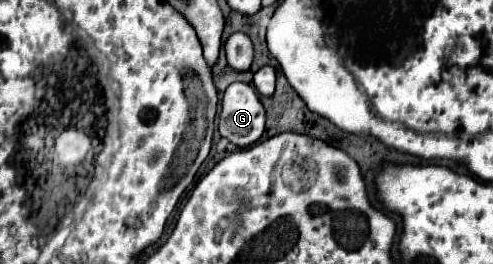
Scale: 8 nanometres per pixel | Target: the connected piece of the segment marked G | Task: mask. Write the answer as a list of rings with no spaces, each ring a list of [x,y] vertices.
[[[233,82],[221,100],[219,134],[239,148],[255,144],[265,130],[265,108],[253,86]]]

